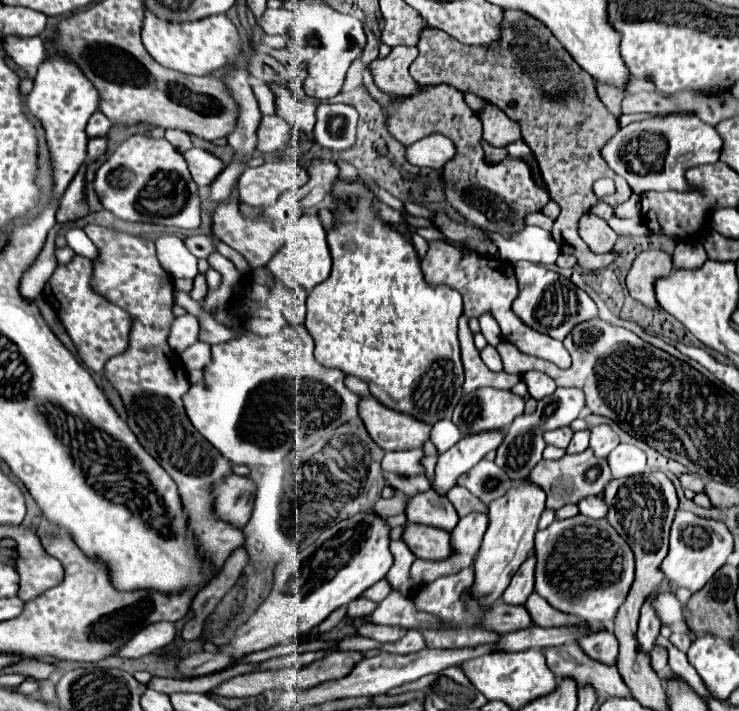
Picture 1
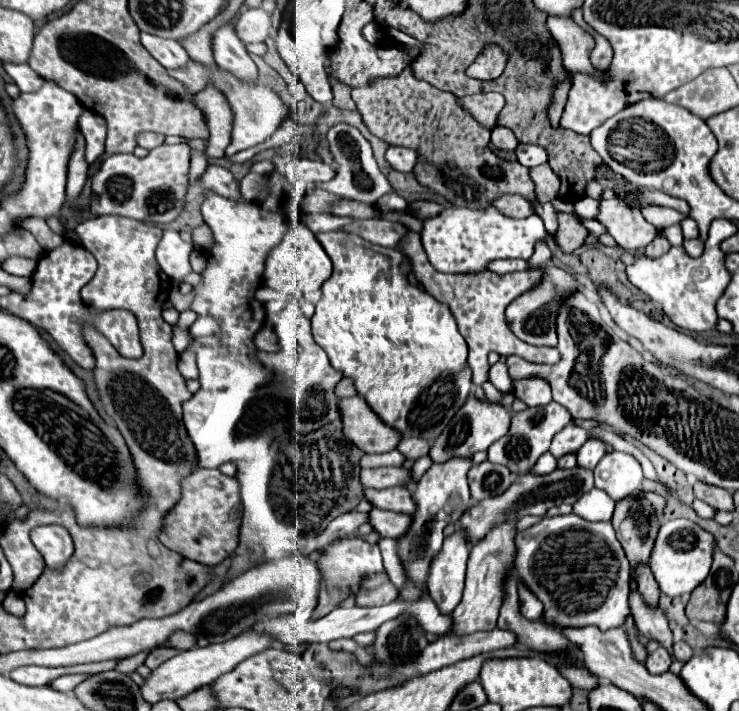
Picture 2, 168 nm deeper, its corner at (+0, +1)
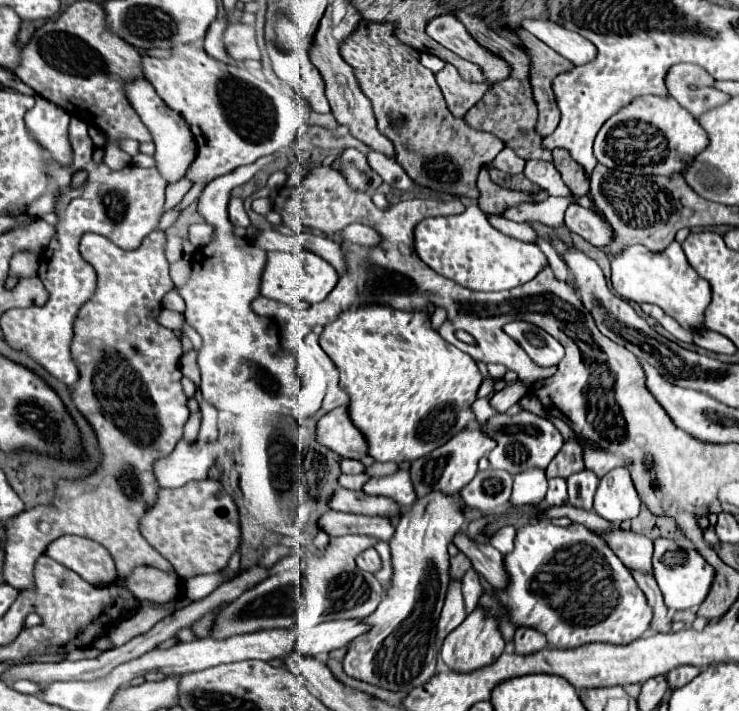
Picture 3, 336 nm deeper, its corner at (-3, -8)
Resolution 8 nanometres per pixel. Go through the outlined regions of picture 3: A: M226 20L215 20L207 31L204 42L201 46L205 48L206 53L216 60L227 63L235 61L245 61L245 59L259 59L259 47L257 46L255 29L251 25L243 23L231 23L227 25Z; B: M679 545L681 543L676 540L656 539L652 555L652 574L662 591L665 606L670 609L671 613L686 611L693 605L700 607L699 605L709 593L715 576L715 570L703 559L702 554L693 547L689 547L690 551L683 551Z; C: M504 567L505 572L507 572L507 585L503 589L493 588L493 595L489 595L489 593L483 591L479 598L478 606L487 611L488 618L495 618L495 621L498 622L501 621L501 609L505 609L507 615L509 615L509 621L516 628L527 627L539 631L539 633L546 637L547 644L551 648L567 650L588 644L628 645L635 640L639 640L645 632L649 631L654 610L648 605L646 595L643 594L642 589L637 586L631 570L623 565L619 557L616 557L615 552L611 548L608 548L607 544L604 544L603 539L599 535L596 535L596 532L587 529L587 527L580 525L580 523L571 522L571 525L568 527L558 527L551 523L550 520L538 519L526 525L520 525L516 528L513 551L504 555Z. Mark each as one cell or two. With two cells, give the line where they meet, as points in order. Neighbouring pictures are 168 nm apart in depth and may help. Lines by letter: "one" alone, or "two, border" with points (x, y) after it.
A: two, border (227, 25), (223, 30), (221, 41), (223, 50), (231, 58)
B: one
C: one

